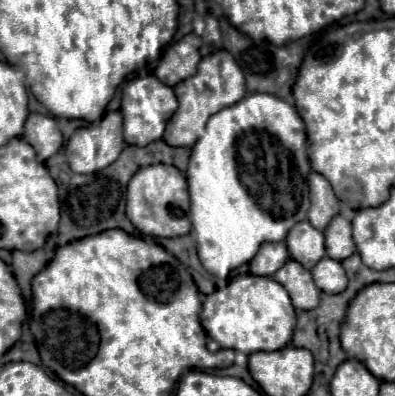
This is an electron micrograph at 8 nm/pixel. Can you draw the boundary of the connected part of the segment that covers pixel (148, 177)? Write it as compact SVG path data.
M150 165L142 167L128 183L128 203L126 215L136 229L144 235L154 237L180 237L190 231L188 217L190 201L188 201L188 185L184 175L172 165Z

